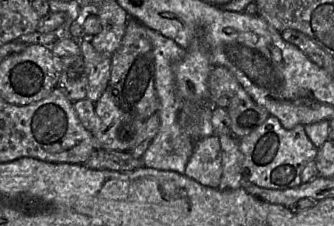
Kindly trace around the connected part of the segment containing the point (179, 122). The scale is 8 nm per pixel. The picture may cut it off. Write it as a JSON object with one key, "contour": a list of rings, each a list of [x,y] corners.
{"contour":[[[148,27],[147,32],[155,61],[155,88],[160,101],[160,107],[157,111],[160,126],[154,140],[143,155],[143,167],[172,171],[183,175],[196,141],[214,134],[211,124],[212,104],[205,101],[197,109],[193,109],[192,105],[179,96],[175,69],[186,55],[186,50],[178,46],[173,39],[167,38]]]}

